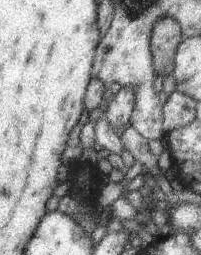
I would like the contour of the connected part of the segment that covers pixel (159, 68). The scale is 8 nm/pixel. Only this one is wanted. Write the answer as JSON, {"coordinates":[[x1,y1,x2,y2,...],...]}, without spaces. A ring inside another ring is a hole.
{"coordinates":[[162,16,154,22,147,51,152,56,152,68,156,76,162,76,163,79,172,73,174,52,182,38,178,22,174,18]]}

